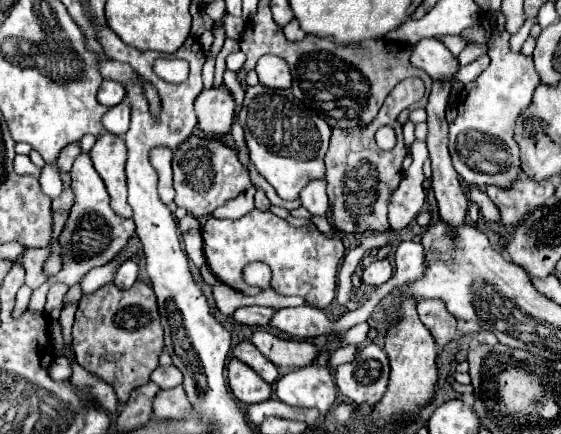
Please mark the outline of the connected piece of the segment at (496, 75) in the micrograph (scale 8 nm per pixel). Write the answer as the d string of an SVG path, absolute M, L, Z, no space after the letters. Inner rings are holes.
M496 32L488 42L490 66L464 90L458 102L458 116L450 124L450 156L452 166L470 186L496 184L508 188L520 172L520 152L514 142L514 120L532 100L540 78L532 58L510 52L508 32Z

